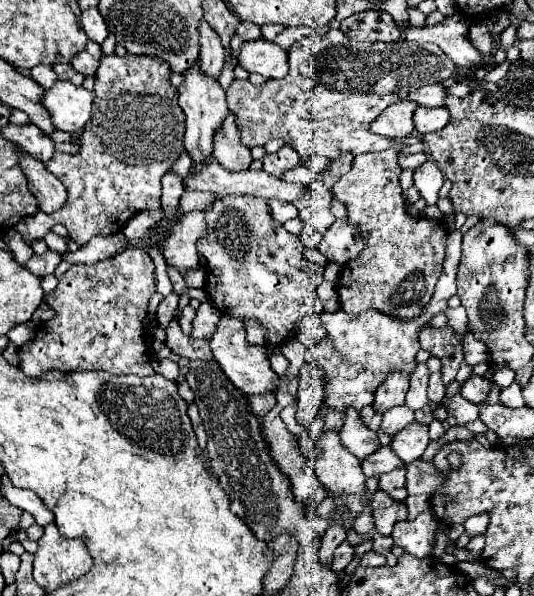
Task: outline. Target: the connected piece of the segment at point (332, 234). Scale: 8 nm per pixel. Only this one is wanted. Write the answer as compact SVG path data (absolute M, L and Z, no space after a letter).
M347 218L335 220L333 226L325 232L323 242L319 246L321 254L335 264L347 264L347 260L353 260L359 256L359 252L365 248L365 240Z

